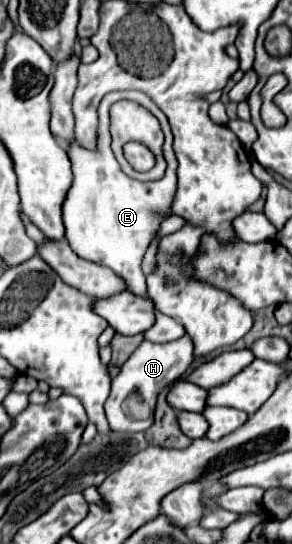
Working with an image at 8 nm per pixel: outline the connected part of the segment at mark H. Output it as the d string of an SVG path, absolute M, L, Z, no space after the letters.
M187 335L171 343L151 343L141 341L133 355L123 363L121 373L111 381L109 401L105 401L105 413L109 427L117 433L139 433L153 425L153 413L157 397L163 389L173 385L193 361L193 343Z

